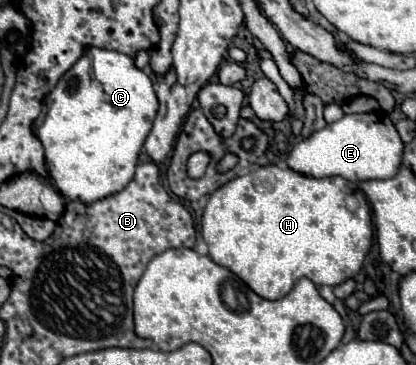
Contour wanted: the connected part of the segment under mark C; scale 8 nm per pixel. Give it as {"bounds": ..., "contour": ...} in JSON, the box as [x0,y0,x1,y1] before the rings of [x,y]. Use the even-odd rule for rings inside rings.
{"bounds":[36,48,158,202],"contour":[[[86,48],[84,56],[48,94],[48,112],[36,130],[46,150],[46,168],[62,196],[96,202],[134,178],[136,162],[158,110],[152,80],[134,66],[134,58],[104,48]]]}

